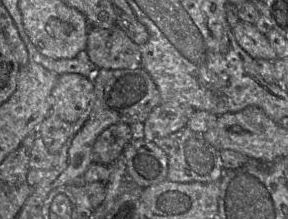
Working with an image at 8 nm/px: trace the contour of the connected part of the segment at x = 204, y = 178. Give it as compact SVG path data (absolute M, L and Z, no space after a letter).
M184 127L167 137L155 138L153 142L168 155L168 180L180 183L220 181L224 167L219 151L206 141L202 133Z

